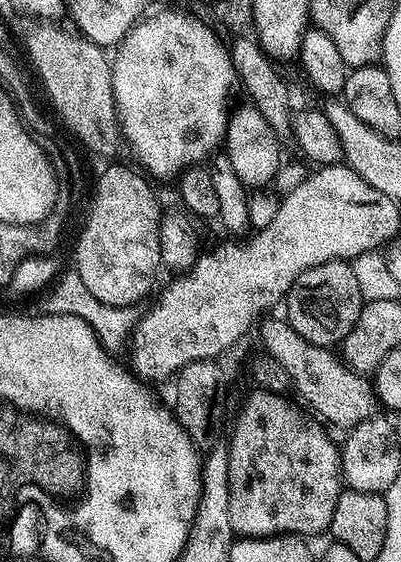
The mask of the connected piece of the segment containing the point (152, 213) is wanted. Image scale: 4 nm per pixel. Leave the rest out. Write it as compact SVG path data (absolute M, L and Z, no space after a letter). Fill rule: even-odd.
M117 164L106 165L109 167L97 178L97 195L88 207L93 213L92 221L89 223L89 229L81 226L78 233L75 270L96 300L101 300L107 305L136 306L142 301L140 298L148 296L149 289L157 278L157 270L162 269L159 228L163 210L157 207L157 198L149 187L150 179L144 173L136 174L125 166L113 165Z

